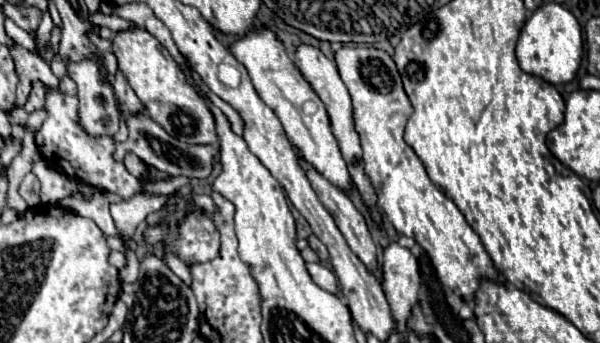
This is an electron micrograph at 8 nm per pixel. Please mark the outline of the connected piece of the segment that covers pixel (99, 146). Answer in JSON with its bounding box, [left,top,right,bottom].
[35,86,143,198]

